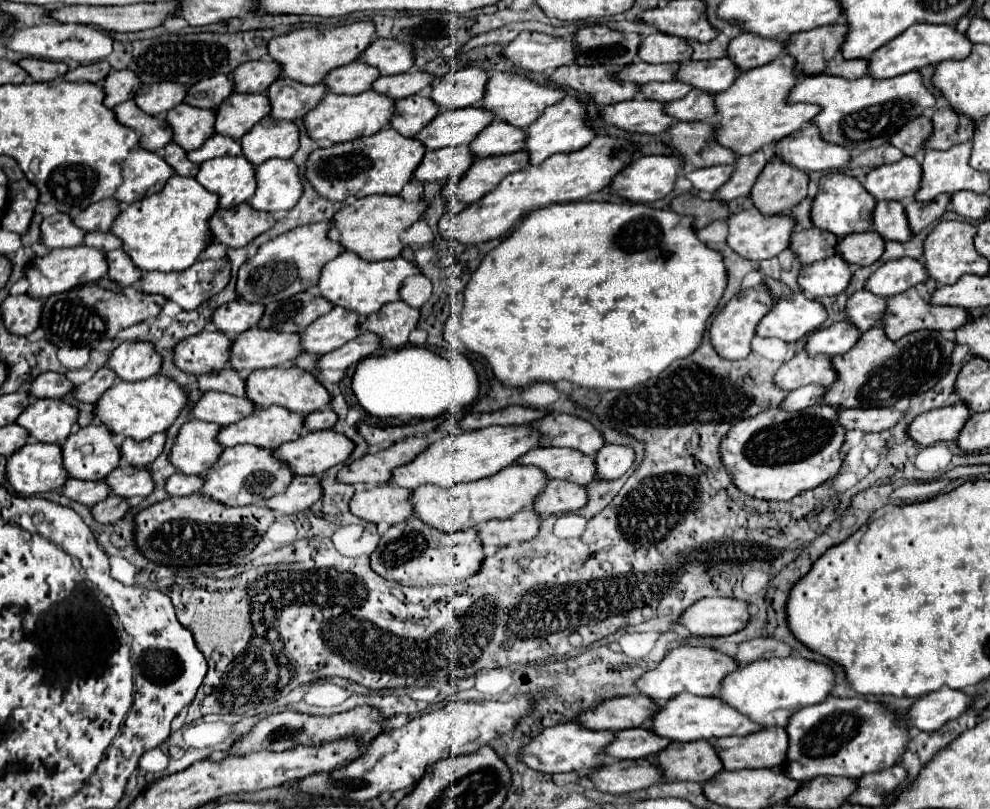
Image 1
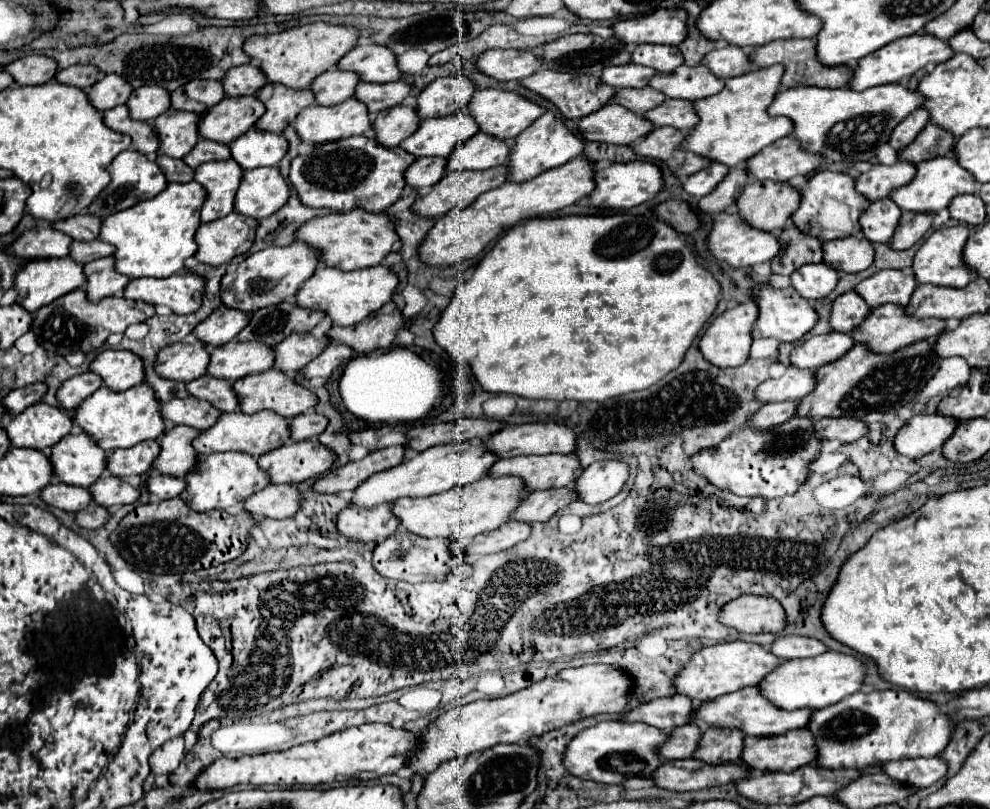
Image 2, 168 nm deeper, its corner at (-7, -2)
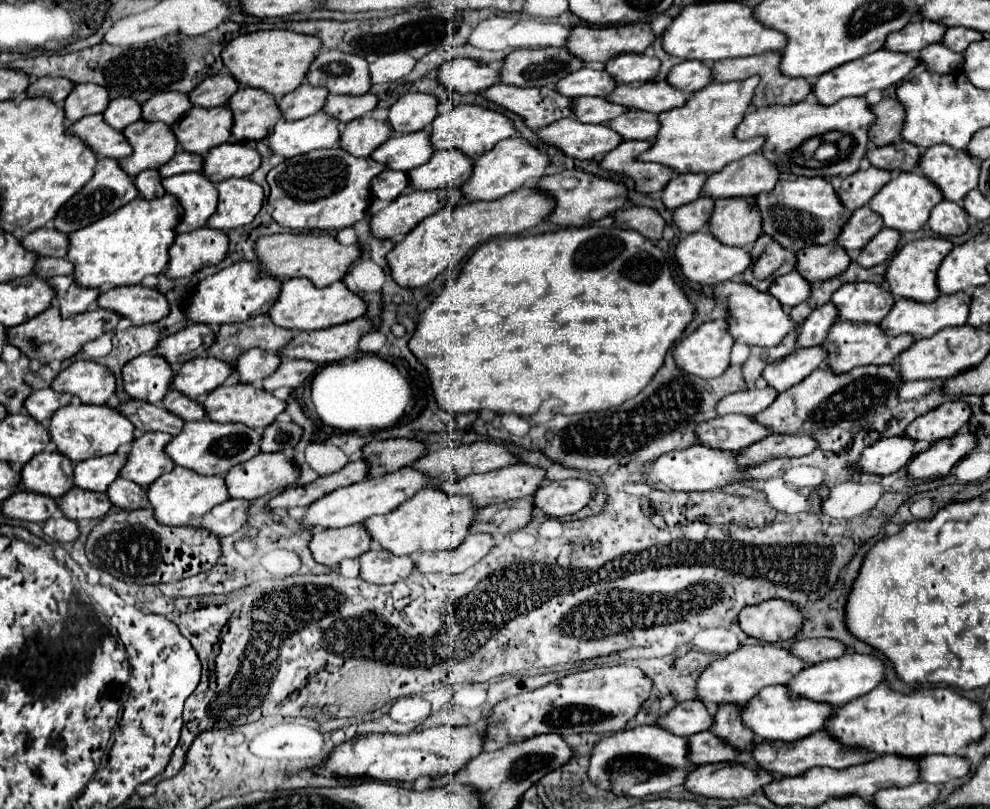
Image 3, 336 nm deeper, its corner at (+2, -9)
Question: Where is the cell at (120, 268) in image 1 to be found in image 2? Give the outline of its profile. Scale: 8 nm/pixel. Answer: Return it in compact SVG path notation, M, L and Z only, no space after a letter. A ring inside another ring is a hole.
M102 257L84 265L84 273L88 277L86 293L90 301L100 301L102 297L122 295L124 285L130 283L130 277L122 277L122 273L114 273L114 257Z

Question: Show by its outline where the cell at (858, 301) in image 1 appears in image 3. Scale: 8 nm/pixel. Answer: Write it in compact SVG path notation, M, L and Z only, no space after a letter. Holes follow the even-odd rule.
M831 302L813 310L809 314L809 318L803 322L803 326L799 328L797 346L801 346L801 348L819 346L825 340L825 334L831 328L831 324L835 322L835 318L837 318L837 310L833 308Z

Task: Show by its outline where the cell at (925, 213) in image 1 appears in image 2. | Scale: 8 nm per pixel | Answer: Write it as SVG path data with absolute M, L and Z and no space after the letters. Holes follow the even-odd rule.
M904 211L898 223L898 229L894 233L894 239L890 241L890 247L910 249L932 227L932 219L934 219L934 213L906 213Z

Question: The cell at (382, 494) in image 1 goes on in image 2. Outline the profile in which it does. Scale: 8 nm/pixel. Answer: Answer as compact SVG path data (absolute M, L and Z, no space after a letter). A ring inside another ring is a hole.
M350 505L338 513L338 529L354 541L378 543L398 529L398 519L390 513L390 505L378 505L374 509L358 509L356 505Z

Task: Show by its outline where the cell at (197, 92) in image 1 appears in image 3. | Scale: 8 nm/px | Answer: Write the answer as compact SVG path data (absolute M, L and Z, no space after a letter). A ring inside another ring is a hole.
M159 92L157 96L151 96L145 104L141 104L143 112L141 118L147 122L165 122L165 124L175 124L189 108L191 100L187 94L181 92Z

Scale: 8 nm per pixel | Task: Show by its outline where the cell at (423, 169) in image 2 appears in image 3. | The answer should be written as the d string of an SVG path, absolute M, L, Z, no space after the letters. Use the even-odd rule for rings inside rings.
M385 170L381 172L373 184L371 184L371 192L375 198L379 200L395 200L409 184L409 178L405 176L405 172L397 172L397 170Z

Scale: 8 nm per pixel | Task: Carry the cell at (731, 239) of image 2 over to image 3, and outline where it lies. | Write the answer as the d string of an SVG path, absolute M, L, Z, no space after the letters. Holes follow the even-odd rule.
M699 230L695 234L683 236L675 248L675 256L677 256L677 262L681 266L683 276L691 282L701 284L701 286L713 286L715 282L731 280L735 274L745 272L745 268L751 264L751 256L747 250L731 248L731 246L717 242L707 230Z

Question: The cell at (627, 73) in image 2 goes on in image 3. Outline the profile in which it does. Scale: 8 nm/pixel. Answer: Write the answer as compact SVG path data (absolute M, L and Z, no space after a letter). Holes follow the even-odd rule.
M581 68L581 72L573 72L573 76L565 76L565 80L559 80L555 90L567 98L607 96L613 86L615 82L605 70L597 72L591 68Z

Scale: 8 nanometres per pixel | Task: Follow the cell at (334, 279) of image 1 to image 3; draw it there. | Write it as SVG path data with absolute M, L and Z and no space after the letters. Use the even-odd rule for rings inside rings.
M293 278L281 284L279 296L267 314L277 326L287 330L321 330L359 318L365 314L365 308L365 302L357 294L349 292L343 282L333 282L325 288L315 288L313 284L309 284L309 280Z

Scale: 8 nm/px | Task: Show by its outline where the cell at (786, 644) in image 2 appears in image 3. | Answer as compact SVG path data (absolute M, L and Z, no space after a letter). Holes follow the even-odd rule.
M811 638L811 640L797 640L791 652L809 664L817 664L823 660L843 656L847 652L847 646L835 638Z

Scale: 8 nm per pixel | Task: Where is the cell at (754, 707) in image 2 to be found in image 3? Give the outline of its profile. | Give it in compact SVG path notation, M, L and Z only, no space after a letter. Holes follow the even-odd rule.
M767 686L753 700L745 704L743 724L751 728L755 736L759 736L759 740L793 742L821 730L827 724L827 720L833 716L833 712L835 708L831 704L815 702L809 698L793 698L787 686Z

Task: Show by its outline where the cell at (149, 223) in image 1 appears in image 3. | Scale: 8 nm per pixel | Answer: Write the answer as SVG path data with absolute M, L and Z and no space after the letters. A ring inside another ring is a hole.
M161 196L157 200L137 198L117 212L79 228L69 234L67 260L75 266L73 280L81 288L131 286L139 284L147 274L161 274L169 260L169 246L175 240L173 228L181 220L183 208L177 198Z

